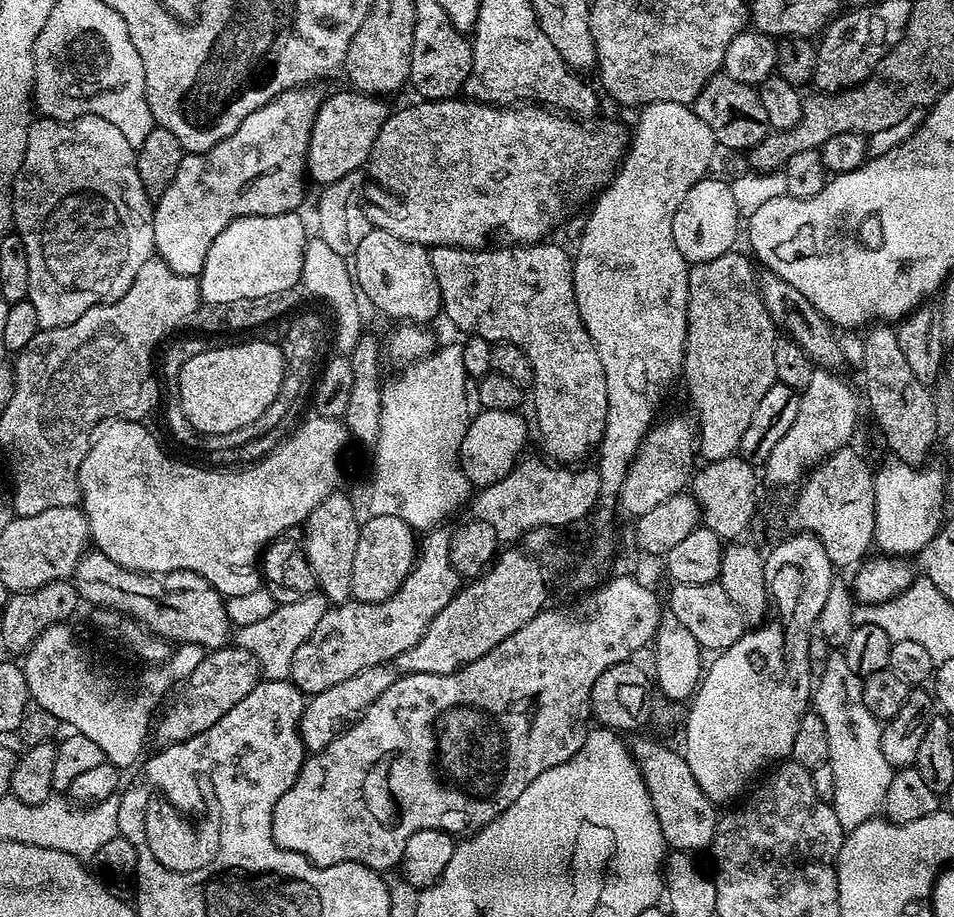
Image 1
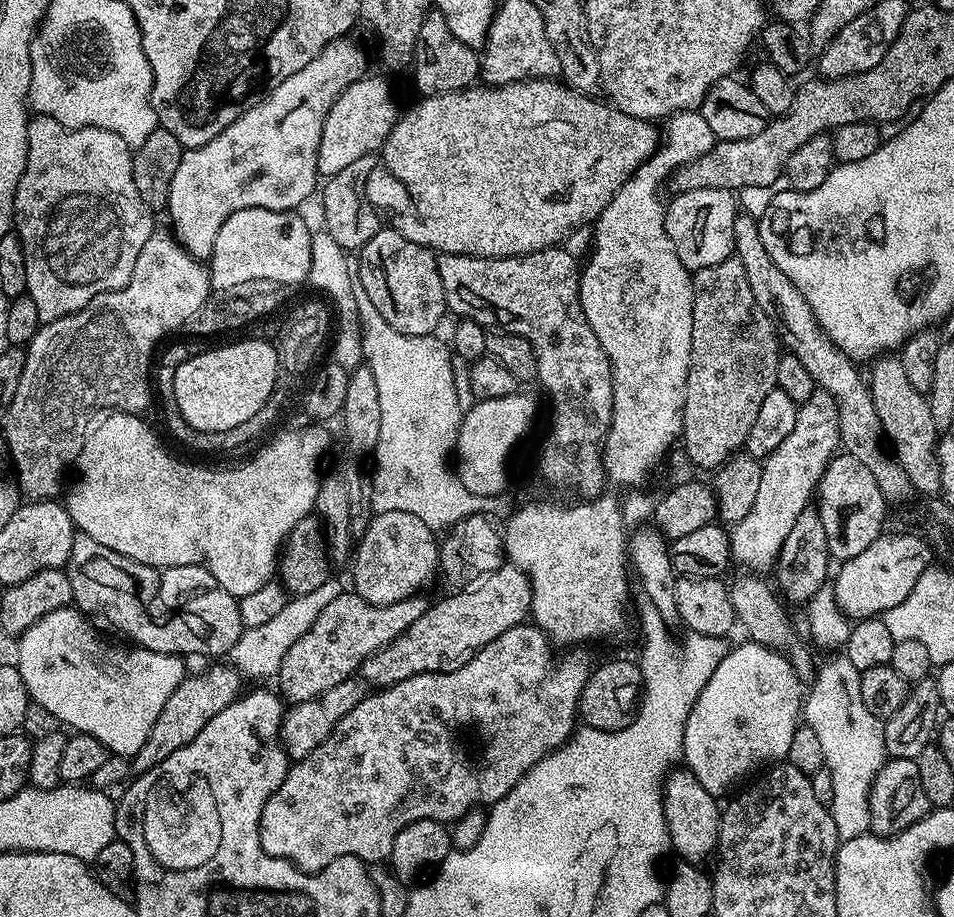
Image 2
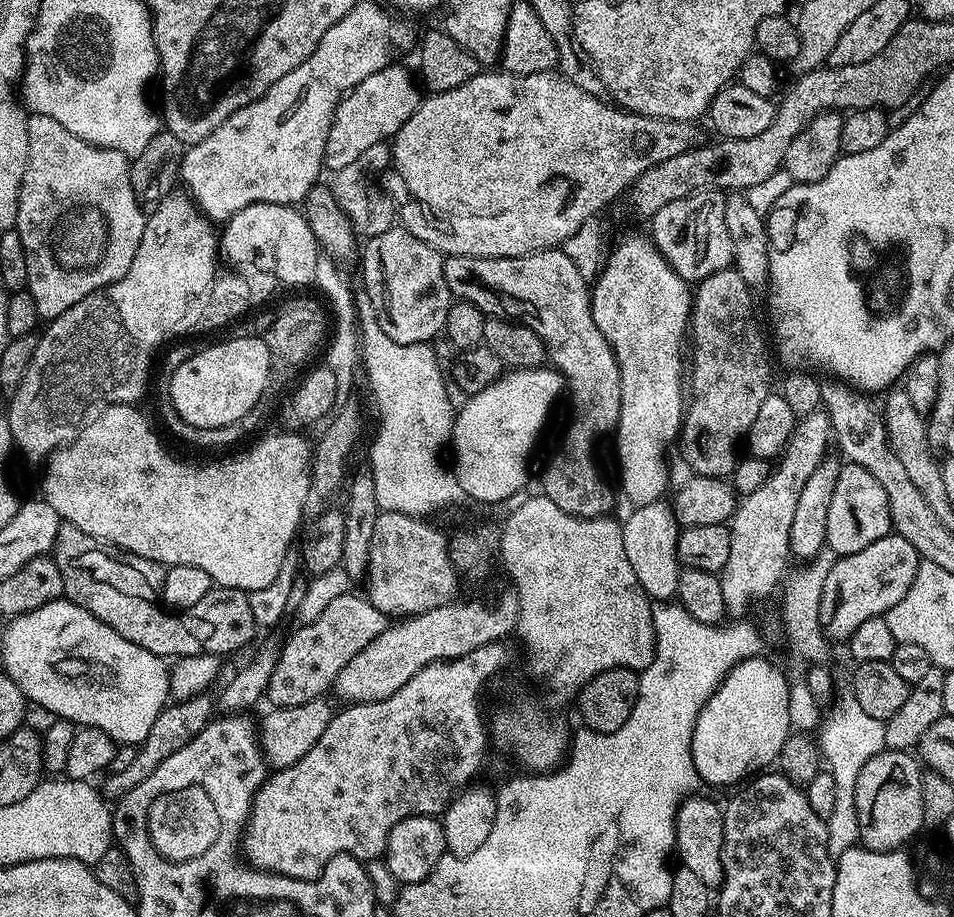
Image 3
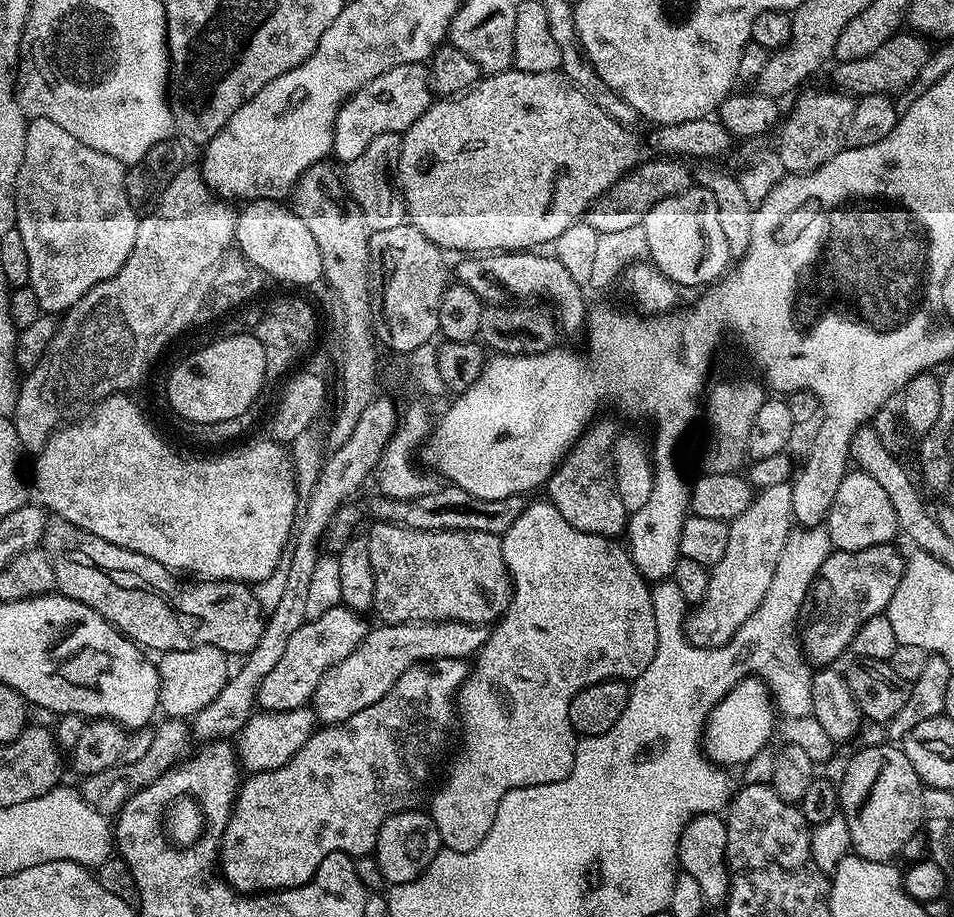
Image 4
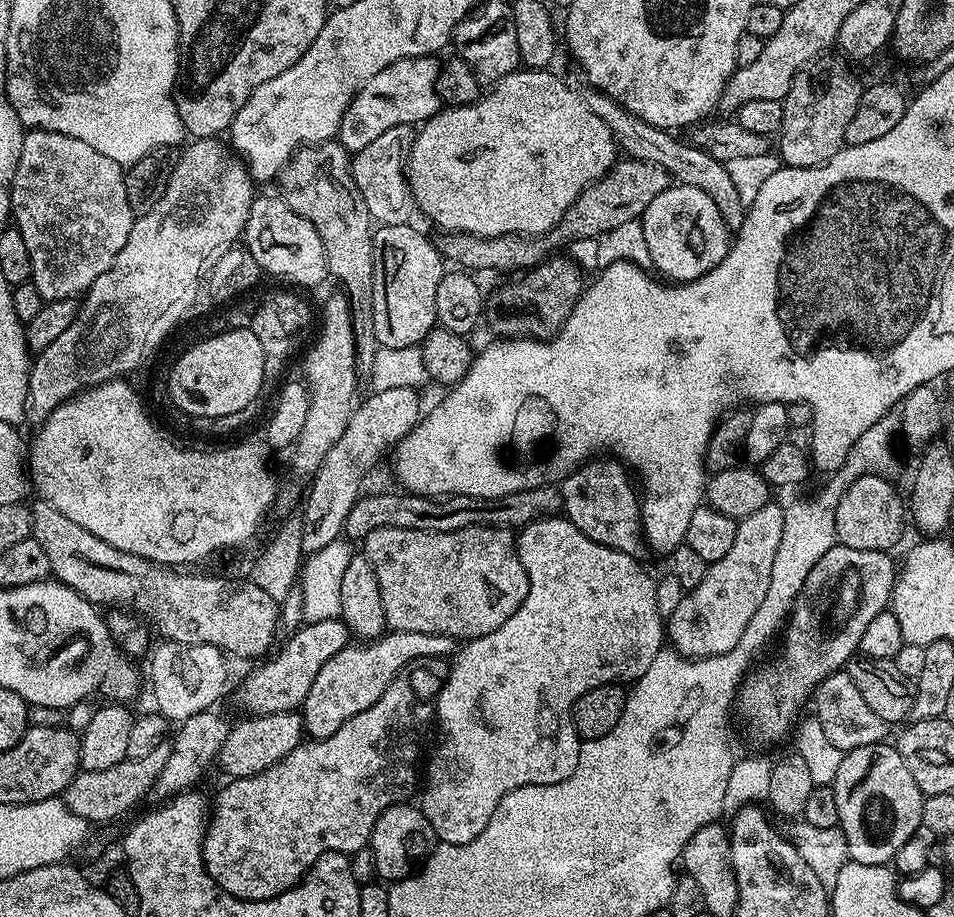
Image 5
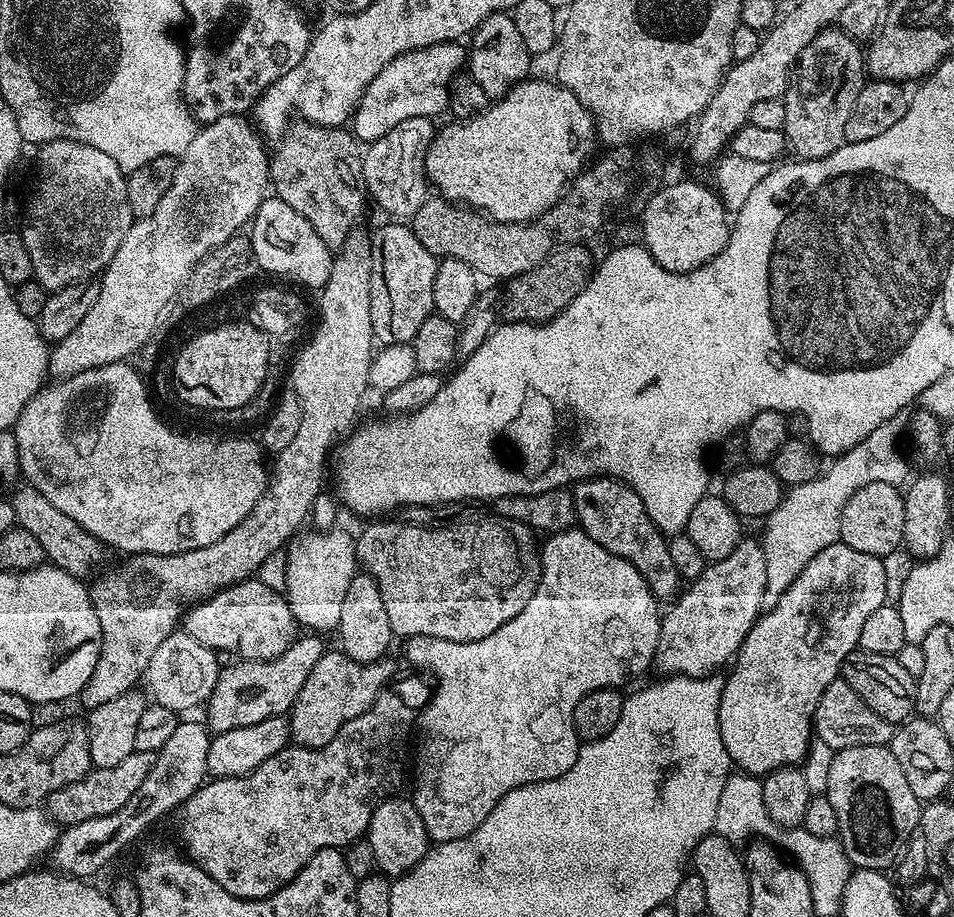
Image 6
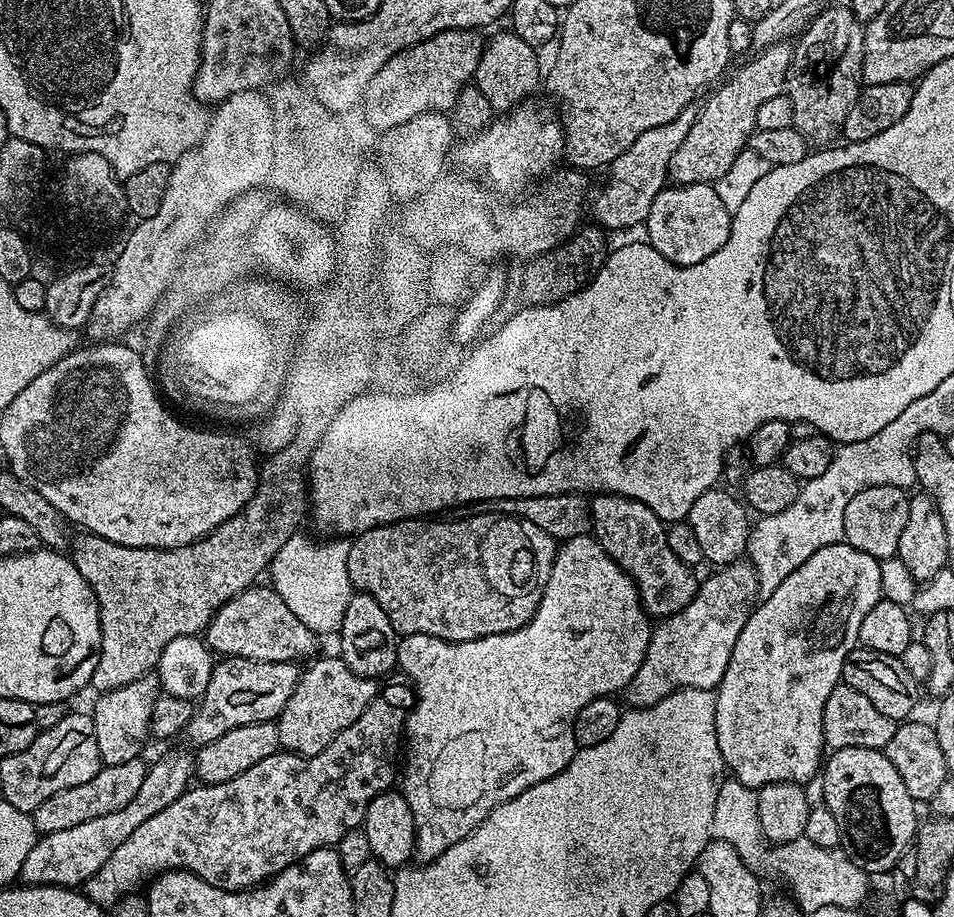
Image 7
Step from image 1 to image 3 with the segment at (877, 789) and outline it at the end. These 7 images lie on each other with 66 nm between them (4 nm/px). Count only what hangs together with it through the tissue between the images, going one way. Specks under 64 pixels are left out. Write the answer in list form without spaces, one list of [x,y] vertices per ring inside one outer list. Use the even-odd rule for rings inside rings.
[[[837,687],[830,708],[833,712],[823,717],[819,725],[818,744],[826,750],[826,768],[834,778],[834,786],[838,789],[838,798],[834,801],[834,811],[826,821],[828,826],[828,852],[834,858],[840,857],[848,848],[857,847],[860,831],[858,830],[858,814],[854,806],[854,786],[858,774],[862,774],[862,766],[870,762],[874,754],[885,751],[884,721],[870,718],[862,706],[858,706],[858,698],[854,698],[851,687]]]

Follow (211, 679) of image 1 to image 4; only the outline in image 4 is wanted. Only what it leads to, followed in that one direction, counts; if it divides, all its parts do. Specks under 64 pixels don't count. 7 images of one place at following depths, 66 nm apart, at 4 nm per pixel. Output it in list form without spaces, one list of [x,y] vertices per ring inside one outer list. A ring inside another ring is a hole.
[[[169,718],[162,720],[160,725],[155,725],[154,742],[150,742],[150,750],[144,757],[138,758],[138,762],[121,763],[115,768],[102,770],[102,774],[83,777],[81,784],[84,785],[79,785],[78,790],[84,795],[84,800],[90,802],[90,806],[94,806],[94,810],[98,810],[106,817],[119,813],[120,807],[134,794],[138,794],[138,790],[150,786],[150,782],[162,778],[162,774],[166,774],[169,768],[175,768],[185,759],[186,753],[189,751],[189,721],[187,719]]]

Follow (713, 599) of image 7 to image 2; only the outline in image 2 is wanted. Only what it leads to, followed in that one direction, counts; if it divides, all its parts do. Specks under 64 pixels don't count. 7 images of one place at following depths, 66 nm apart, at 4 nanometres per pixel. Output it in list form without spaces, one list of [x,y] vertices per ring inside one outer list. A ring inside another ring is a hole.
[[[816,390],[808,401],[797,407],[794,430],[790,430],[789,436],[761,463],[762,483],[758,486],[754,506],[750,506],[750,512],[746,514],[746,518],[742,518],[742,522],[731,525],[732,558],[737,565],[740,563],[744,567],[741,569],[752,574],[764,574],[767,573],[767,568],[769,571],[775,565],[778,554],[782,550],[782,542],[786,542],[798,514],[802,514],[813,501],[814,493],[819,489],[822,474],[833,456],[837,455],[840,447],[838,406],[830,394]]]

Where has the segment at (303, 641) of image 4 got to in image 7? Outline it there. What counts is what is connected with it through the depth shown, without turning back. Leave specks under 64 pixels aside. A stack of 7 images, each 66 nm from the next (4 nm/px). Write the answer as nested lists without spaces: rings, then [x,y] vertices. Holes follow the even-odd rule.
[[[241,656],[217,659],[212,665],[209,685],[198,697],[183,735],[188,736],[193,746],[199,746],[214,742],[214,738],[222,738],[222,734],[238,726],[275,721],[286,702],[290,702],[290,694],[294,694],[294,686],[300,681],[301,671],[301,665],[296,662],[262,662]]]

